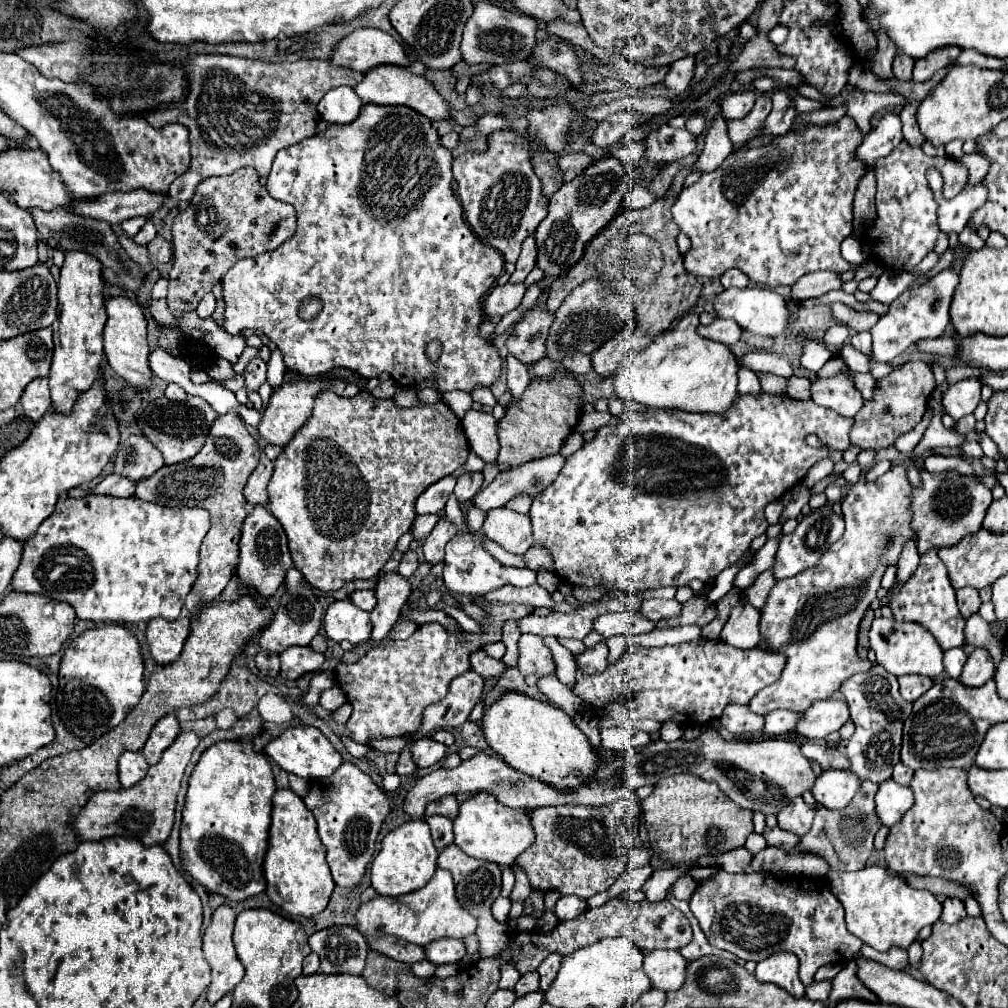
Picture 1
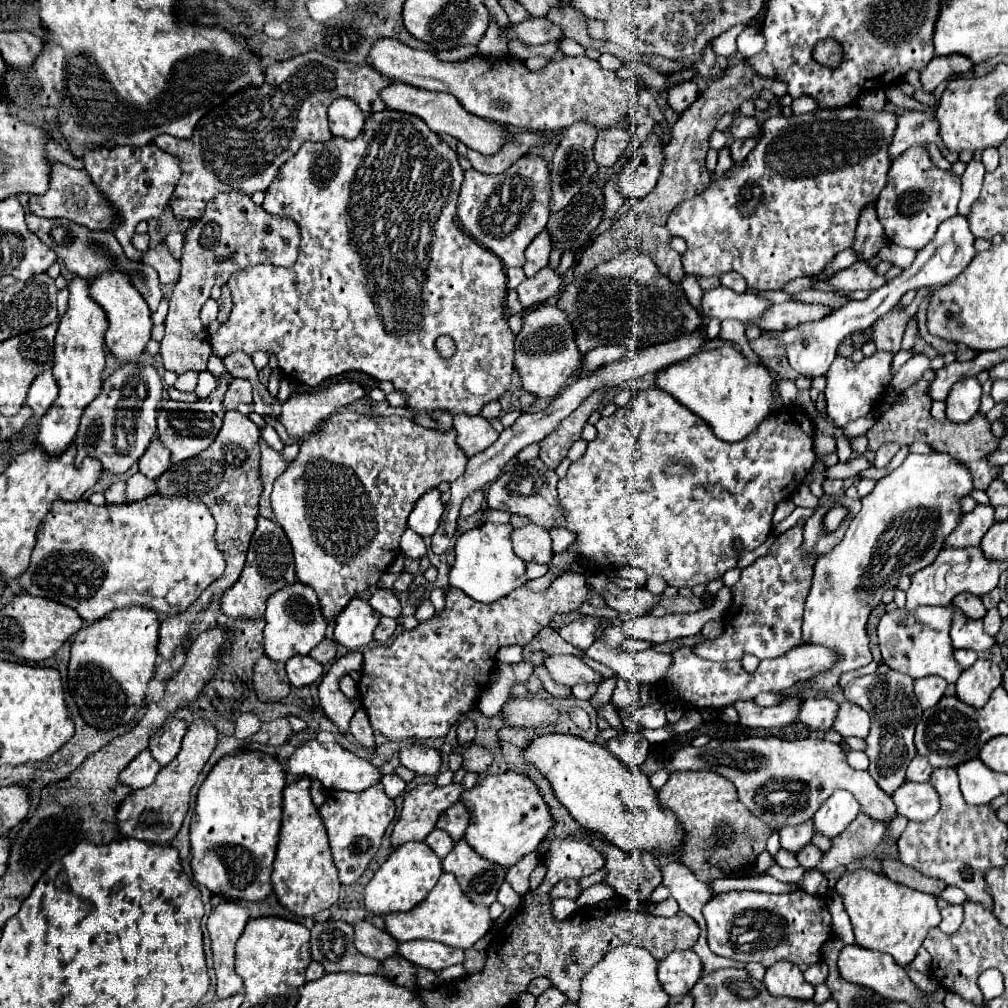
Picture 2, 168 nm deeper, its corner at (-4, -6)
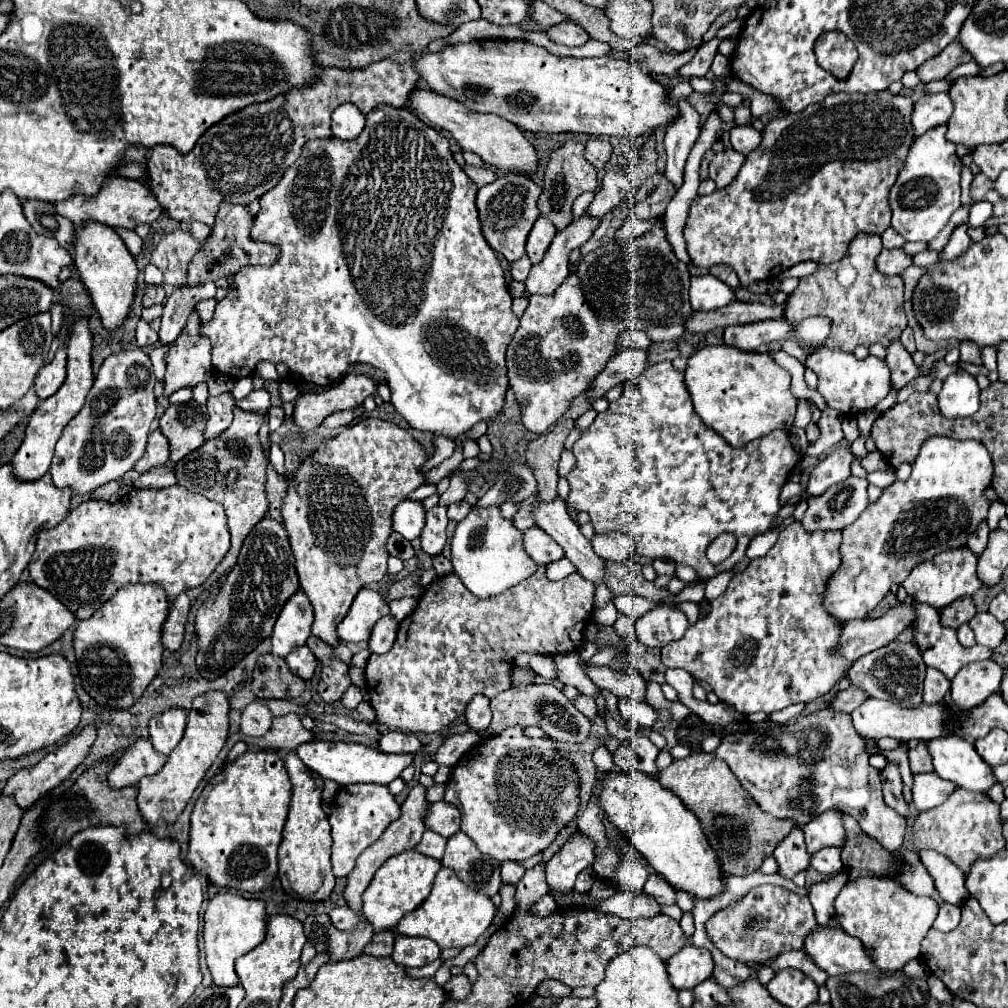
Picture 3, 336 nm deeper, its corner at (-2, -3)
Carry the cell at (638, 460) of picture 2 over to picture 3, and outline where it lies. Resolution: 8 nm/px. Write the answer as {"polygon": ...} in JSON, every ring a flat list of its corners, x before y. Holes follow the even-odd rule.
{"polygon":[[671,362,655,364,641,376,627,380,623,386,625,390,621,398,611,402,605,412,597,414,595,422,585,428,583,436,573,444,577,464,567,476,571,486,567,504,575,512,589,514,595,534,629,534,635,540,635,554,649,560,663,558,675,564,685,564,703,580,735,568,735,564,745,556,751,538,773,526,781,510,781,488,801,460,801,454,791,444,789,432,775,430,761,440,751,440,745,448,735,450,695,414,691,396,683,382,683,372,677,372],[723,532,735,534,737,548,725,562,713,566,707,560,705,550]]}

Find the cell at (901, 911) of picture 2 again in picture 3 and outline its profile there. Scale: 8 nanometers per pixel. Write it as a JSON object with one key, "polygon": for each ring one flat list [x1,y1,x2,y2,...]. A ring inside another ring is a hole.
{"polygon":[[859,876,849,880,835,900,835,918,841,928,859,938,873,950,873,960,883,972,897,972,913,958,919,958,921,940,937,918,937,902,933,898,915,896,895,878]]}

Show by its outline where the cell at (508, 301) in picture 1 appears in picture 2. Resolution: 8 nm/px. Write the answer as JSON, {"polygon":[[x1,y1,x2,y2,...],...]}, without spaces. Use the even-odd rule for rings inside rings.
{"polygon":[[543,267,543,271,539,271,535,277,525,279,519,287,519,301,525,309,543,303,551,297,555,297,559,293,559,287,563,283,563,275,559,275,553,267]]}

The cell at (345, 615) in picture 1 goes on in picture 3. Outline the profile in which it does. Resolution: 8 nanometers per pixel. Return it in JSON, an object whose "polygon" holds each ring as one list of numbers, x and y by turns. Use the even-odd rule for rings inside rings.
{"polygon":[[369,588,359,590,347,616,343,618,343,622,337,628,341,642,369,640,373,626,385,614,389,614,389,606,377,590,369,590]]}

